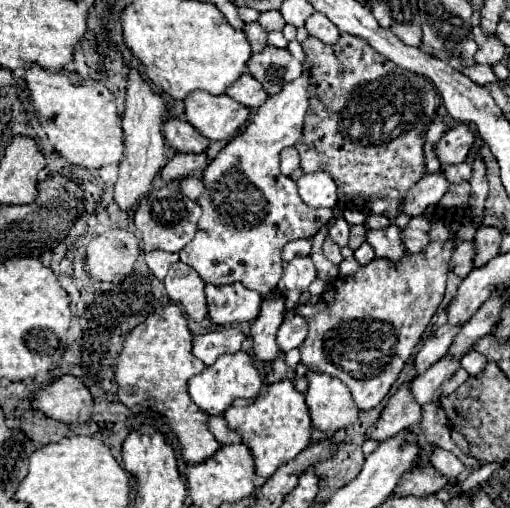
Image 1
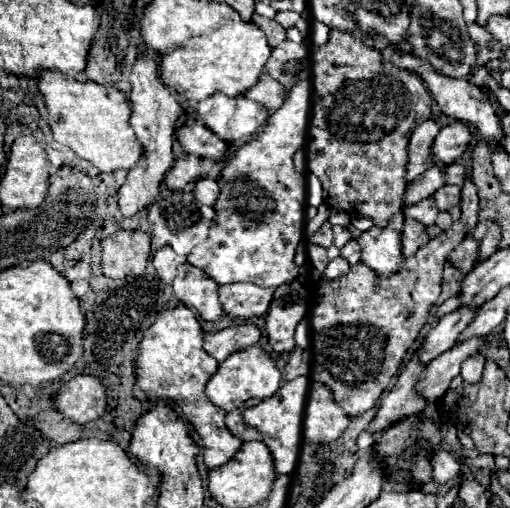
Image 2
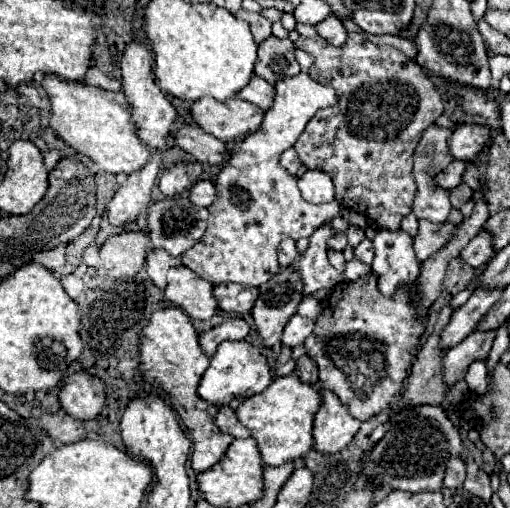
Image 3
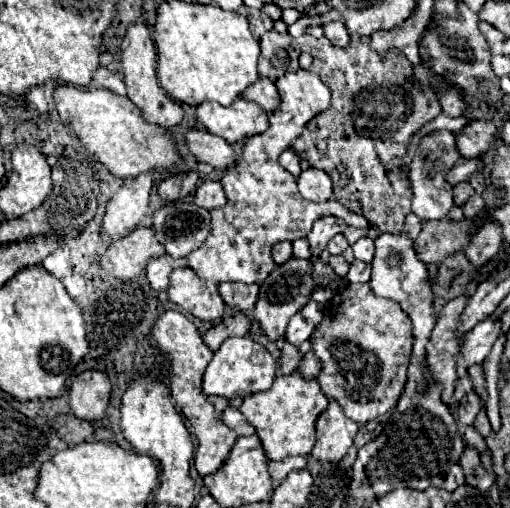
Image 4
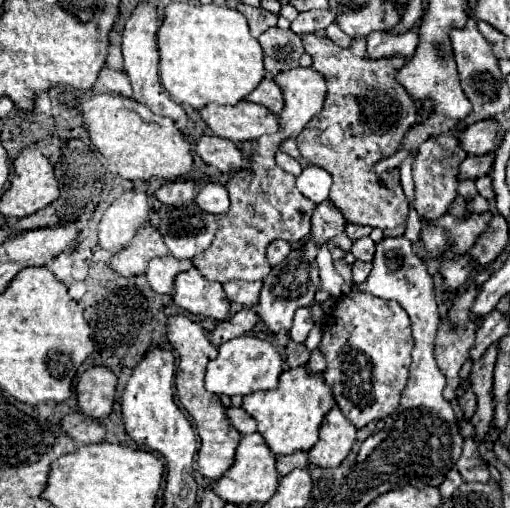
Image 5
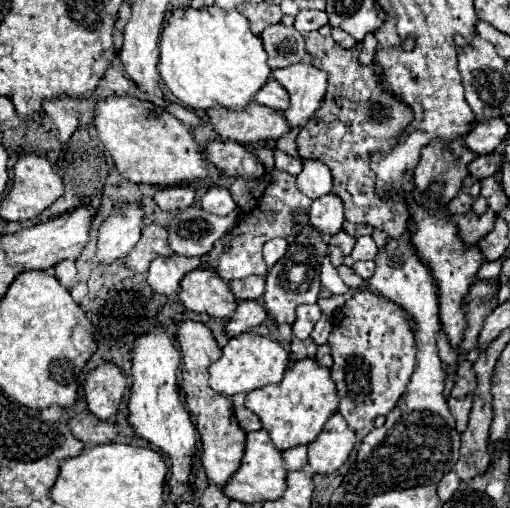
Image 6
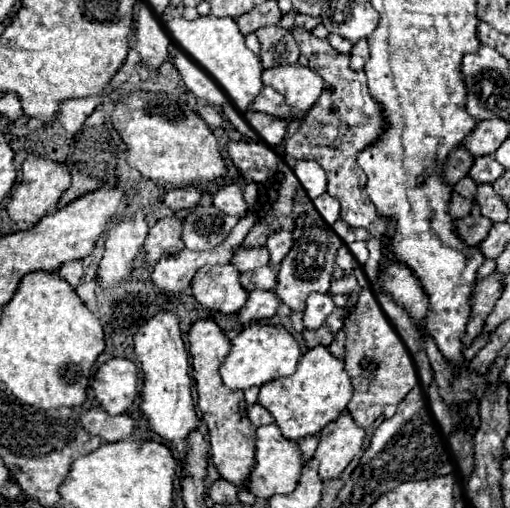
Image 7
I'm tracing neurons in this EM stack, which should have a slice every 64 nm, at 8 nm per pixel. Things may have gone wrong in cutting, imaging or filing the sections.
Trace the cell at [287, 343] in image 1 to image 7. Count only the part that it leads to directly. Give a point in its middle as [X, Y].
[319, 307]

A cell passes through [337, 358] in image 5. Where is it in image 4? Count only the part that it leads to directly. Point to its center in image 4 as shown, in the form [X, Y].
[364, 344]

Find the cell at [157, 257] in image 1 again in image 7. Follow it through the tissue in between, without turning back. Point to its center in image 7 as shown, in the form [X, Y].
[174, 274]

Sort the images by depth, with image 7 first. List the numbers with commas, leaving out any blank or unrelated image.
7, 6, 5, 4, 3, 2, 1

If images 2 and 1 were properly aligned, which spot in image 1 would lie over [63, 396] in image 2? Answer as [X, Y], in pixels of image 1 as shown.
[56, 396]

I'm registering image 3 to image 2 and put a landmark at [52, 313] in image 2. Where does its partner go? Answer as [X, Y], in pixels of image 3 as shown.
[44, 313]

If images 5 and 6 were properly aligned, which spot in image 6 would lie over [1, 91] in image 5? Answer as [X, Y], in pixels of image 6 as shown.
[1, 91]

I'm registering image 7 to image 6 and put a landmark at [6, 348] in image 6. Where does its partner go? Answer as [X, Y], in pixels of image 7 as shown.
[10, 345]

